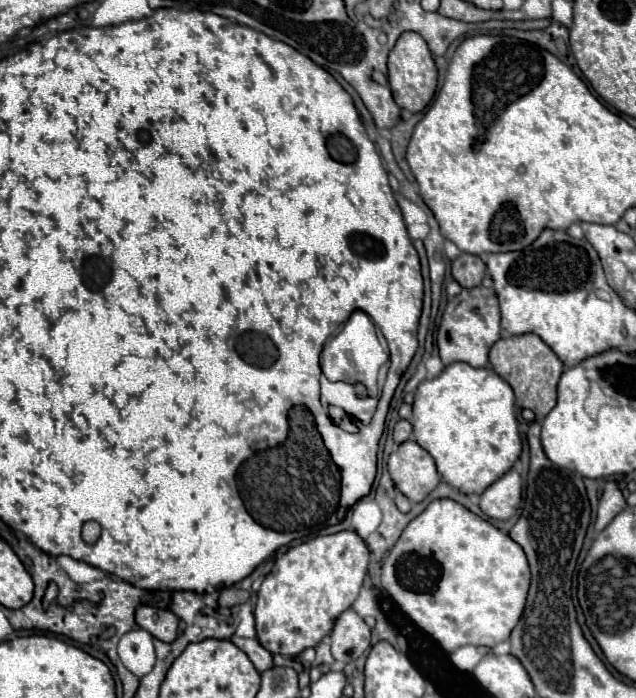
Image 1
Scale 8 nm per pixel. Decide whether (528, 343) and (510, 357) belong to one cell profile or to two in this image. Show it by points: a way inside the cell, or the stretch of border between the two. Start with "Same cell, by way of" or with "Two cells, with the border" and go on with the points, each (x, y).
Same cell, by way of (516, 345)

